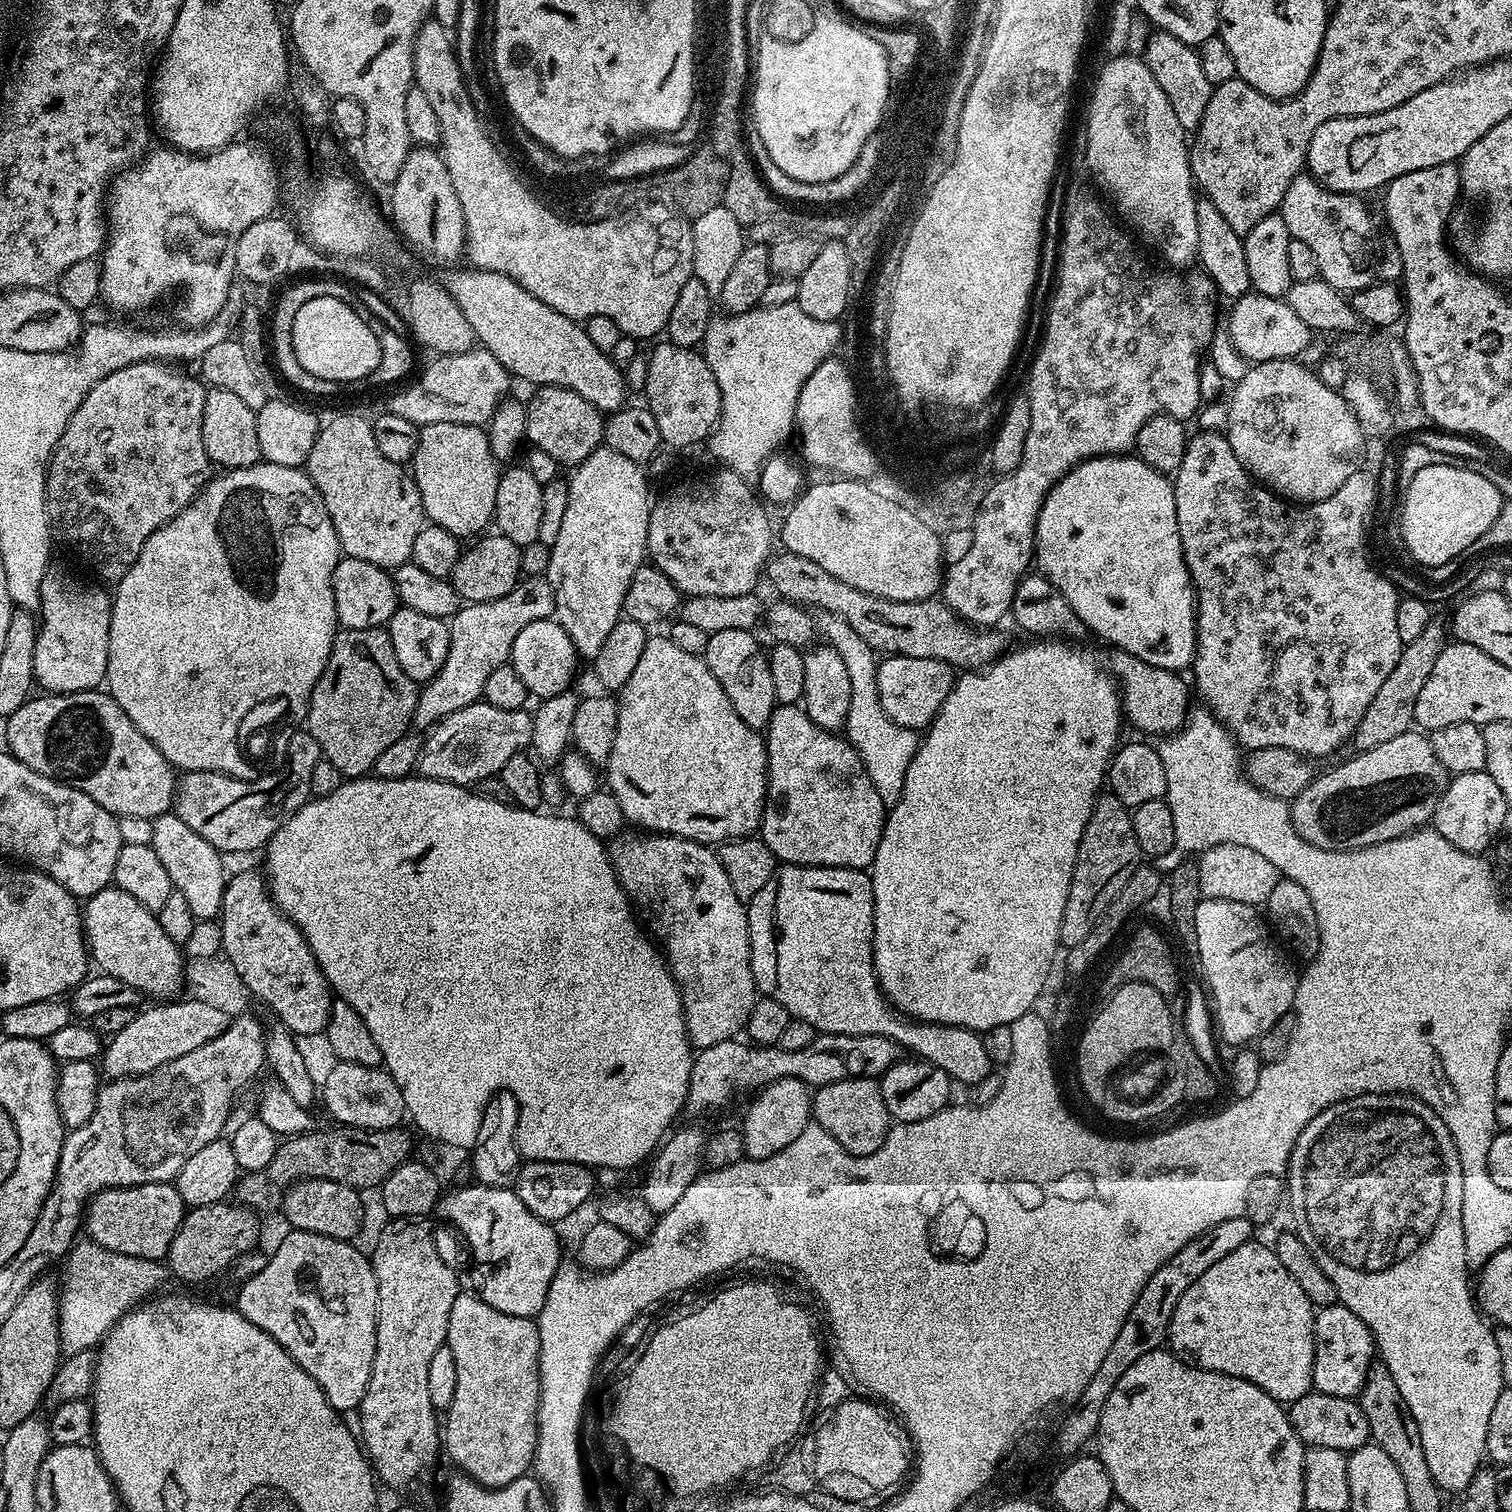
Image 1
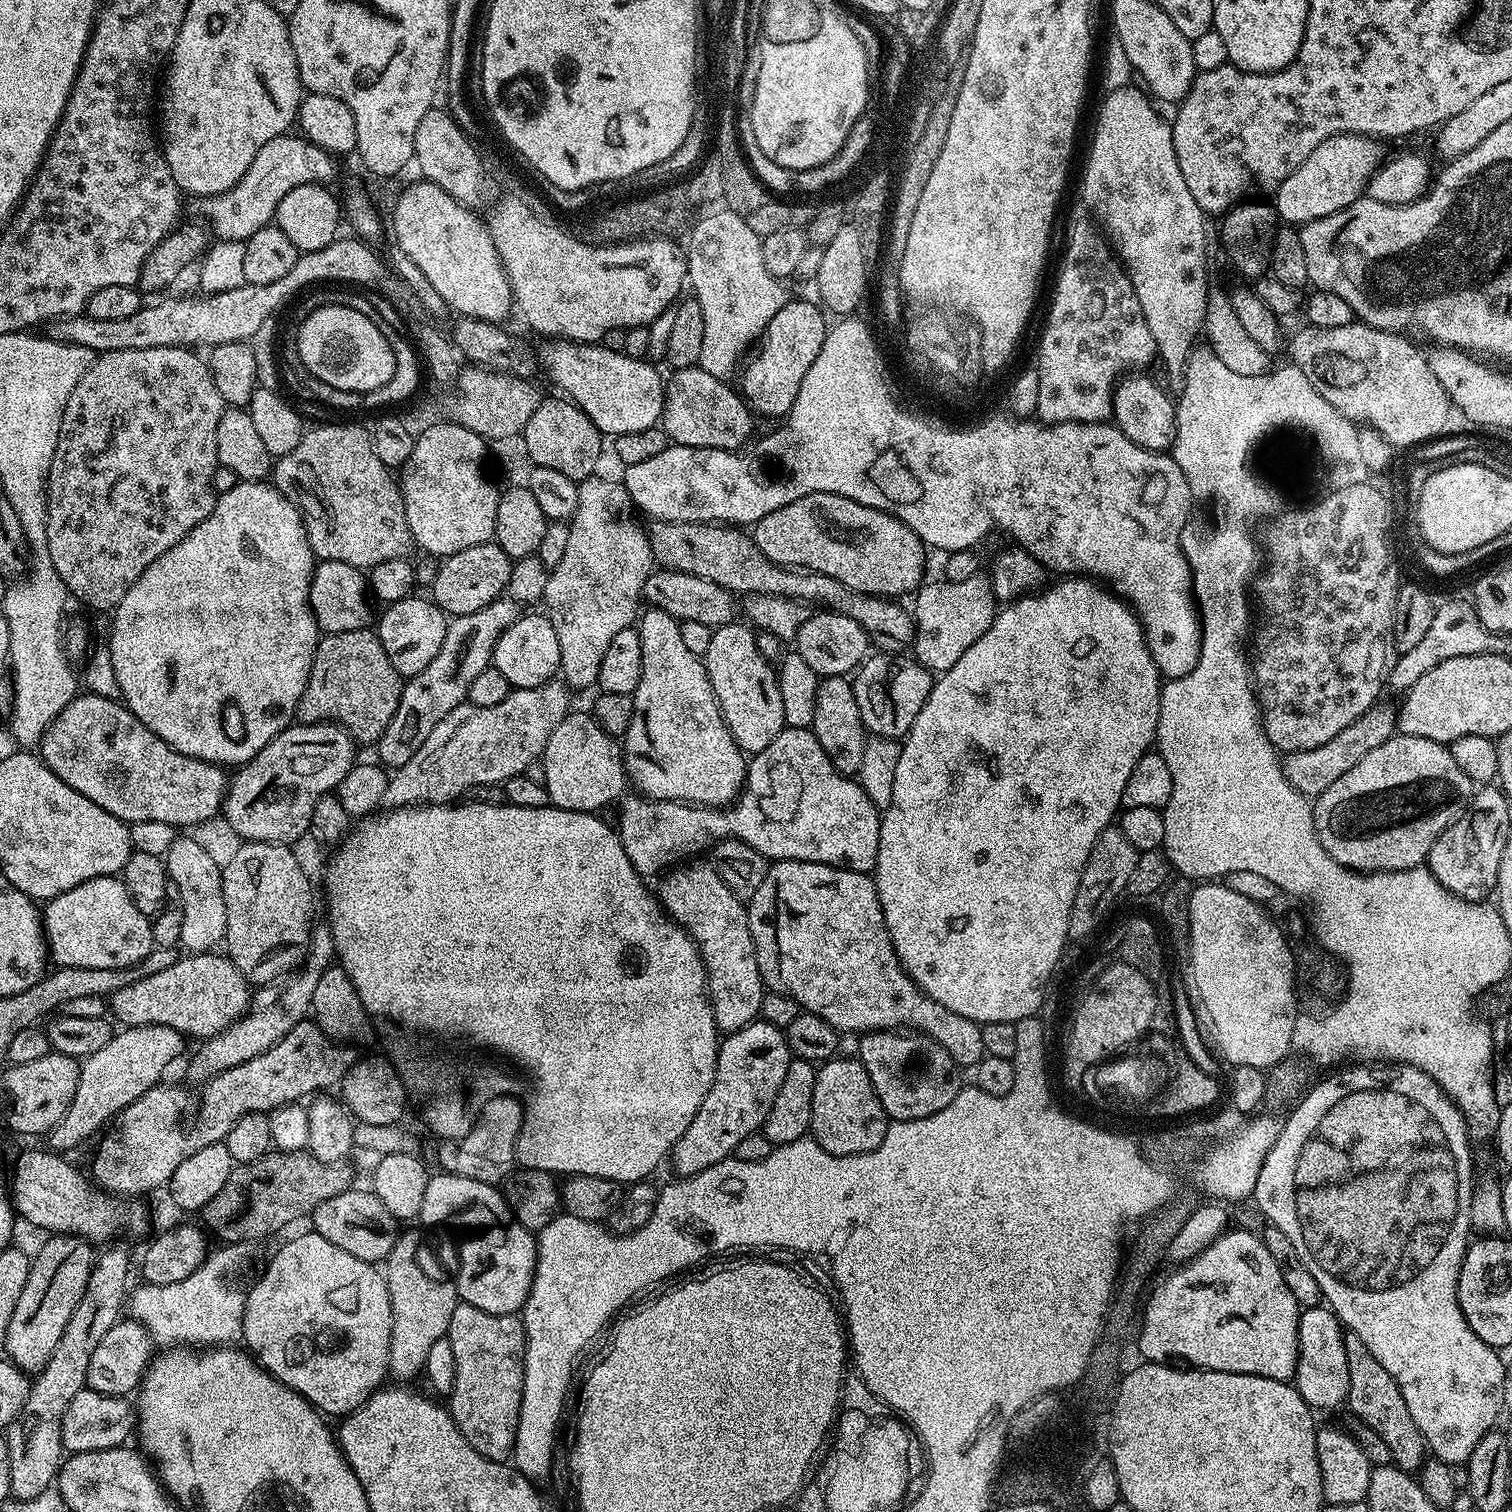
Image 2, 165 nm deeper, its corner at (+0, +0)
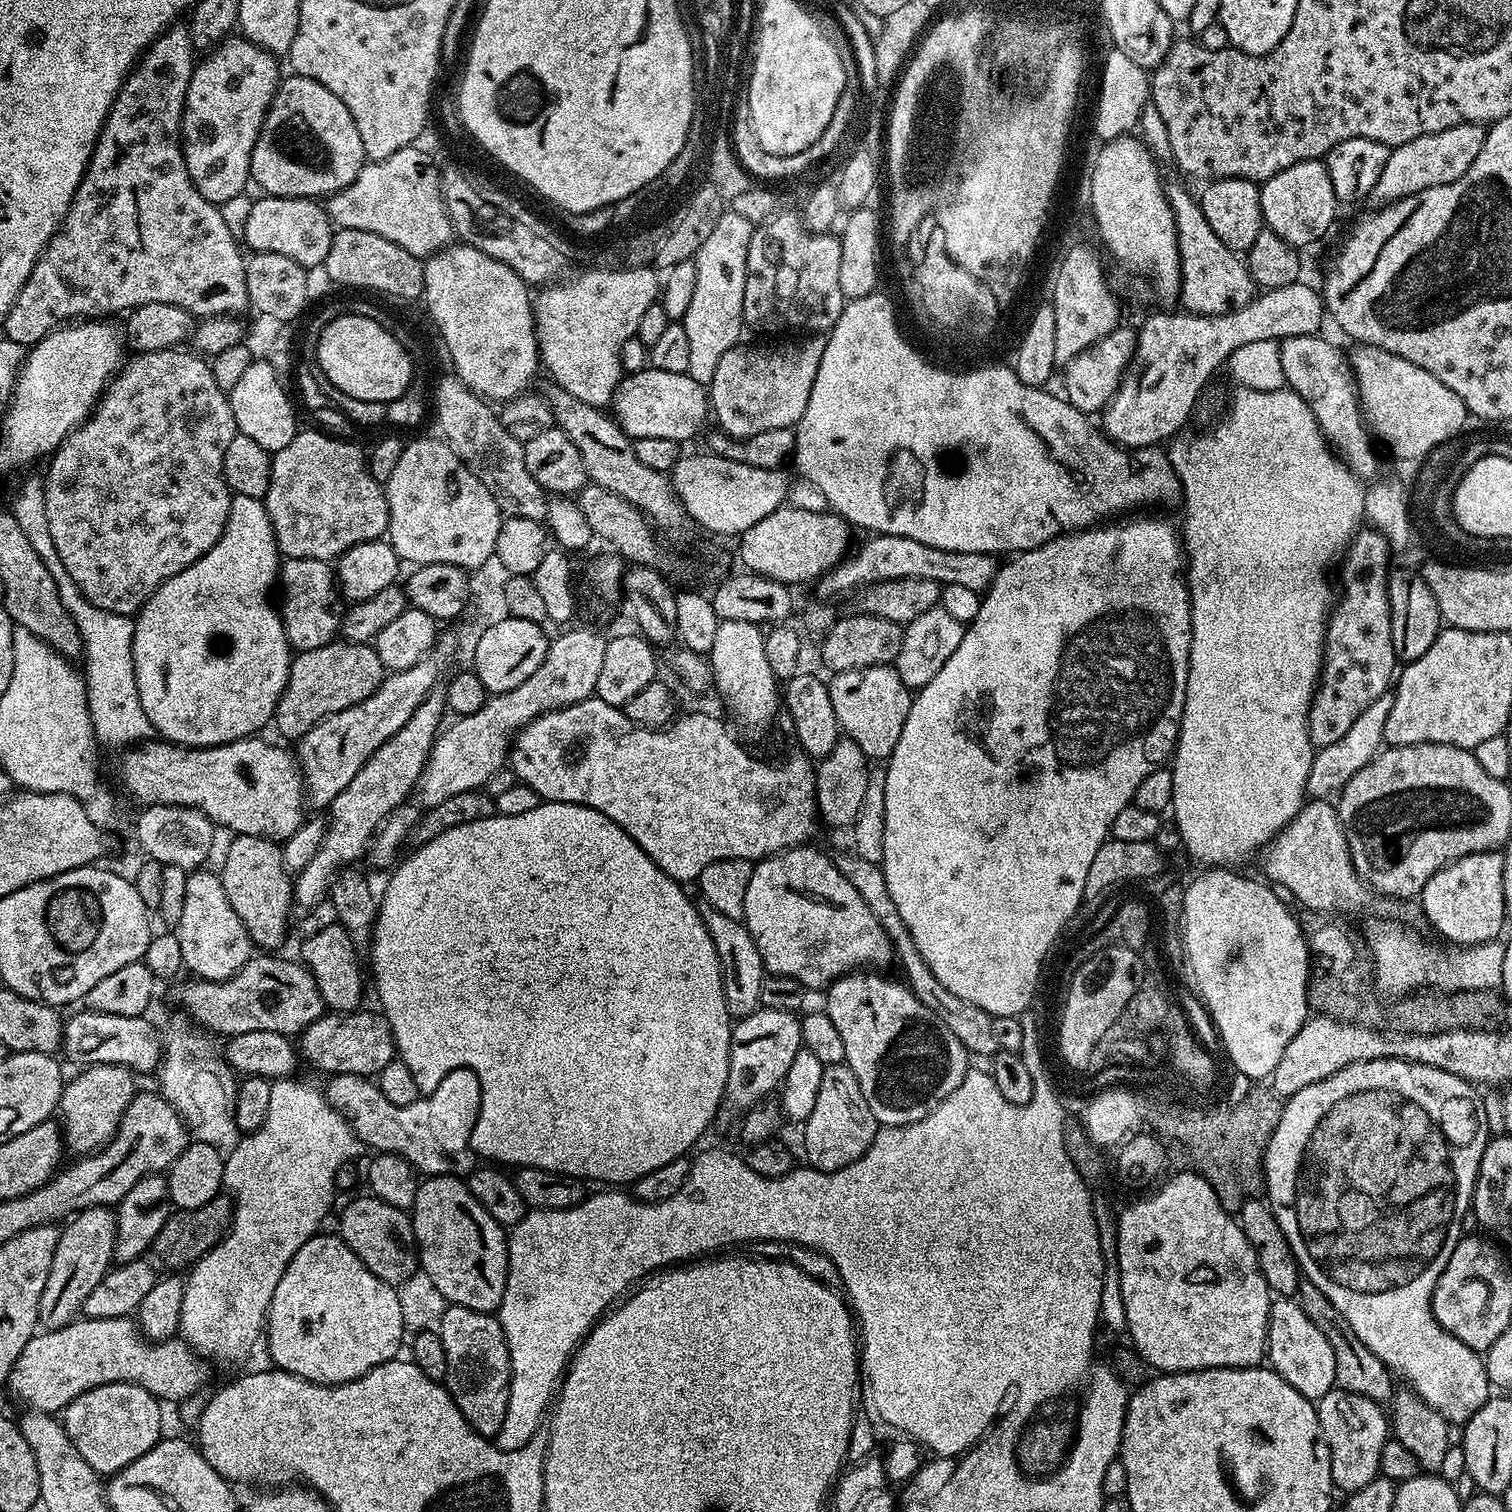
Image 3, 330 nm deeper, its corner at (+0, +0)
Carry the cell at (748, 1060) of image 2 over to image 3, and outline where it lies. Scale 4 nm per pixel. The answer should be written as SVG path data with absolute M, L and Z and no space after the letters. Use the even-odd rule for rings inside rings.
M759 1007L749 1016L739 1017L732 1026L730 1066L723 1103L727 1107L729 1104L737 1114L765 1103L771 1097L768 1095L772 1091L773 1095L783 1085L790 1062L794 1062L794 1054L798 1054L801 1046L797 1013Z

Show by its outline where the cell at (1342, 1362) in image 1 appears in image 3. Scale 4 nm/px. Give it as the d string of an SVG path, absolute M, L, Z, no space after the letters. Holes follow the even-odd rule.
M1273 1299L1272 1309L1268 1315L1266 1360L1273 1372L1277 1372L1286 1382L1290 1382L1290 1386L1294 1386L1294 1390L1298 1390L1298 1394L1302 1394L1310 1401L1319 1402L1330 1389L1336 1387L1334 1350L1330 1350L1330 1342L1326 1342L1322 1330L1318 1330L1318 1326L1314 1326L1314 1322L1310 1322L1310 1318L1306 1318L1306 1314L1301 1310L1299 1303L1295 1299Z

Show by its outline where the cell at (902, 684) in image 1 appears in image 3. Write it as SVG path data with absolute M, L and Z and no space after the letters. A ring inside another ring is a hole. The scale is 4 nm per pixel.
M875 664L869 668L837 672L831 679L827 681L828 693L830 702L834 706L834 714L840 723L841 733L854 742L858 742L858 750L862 750L862 754L866 754L869 761L887 761L894 746L898 746L898 737L902 735L902 726L906 726L906 714L910 714L913 693L902 682L902 678L898 678L895 667L886 664Z

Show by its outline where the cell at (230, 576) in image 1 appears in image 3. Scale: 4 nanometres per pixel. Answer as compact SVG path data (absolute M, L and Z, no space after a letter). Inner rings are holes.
M233 495L229 518L216 545L209 552L202 554L193 564L186 566L186 570L174 574L174 578L159 584L148 597L144 607L140 609L135 617L136 629L132 643L134 678L138 682L138 698L142 698L142 710L146 710L146 718L150 718L153 729L165 741L183 744L190 748L213 748L216 744L229 744L247 736L257 735L261 731L259 728L264 728L267 724L269 727L270 721L275 717L278 702L282 698L282 690L288 681L294 655L294 650L288 645L286 638L284 619L280 616L274 600L272 604L271 598L268 597L268 591L277 583L281 563L280 547L276 545L276 535L271 526L270 514L265 508L265 501L255 500L249 496Z

